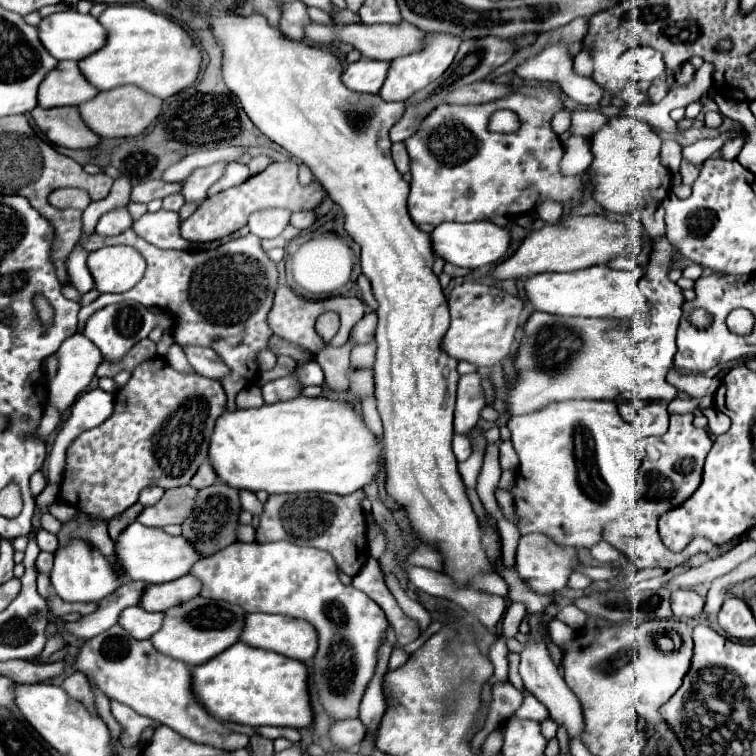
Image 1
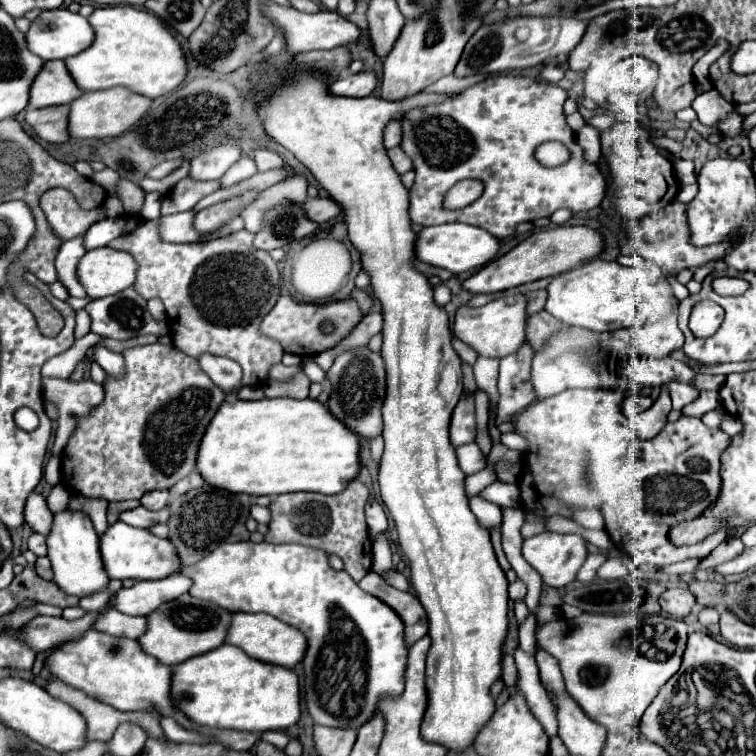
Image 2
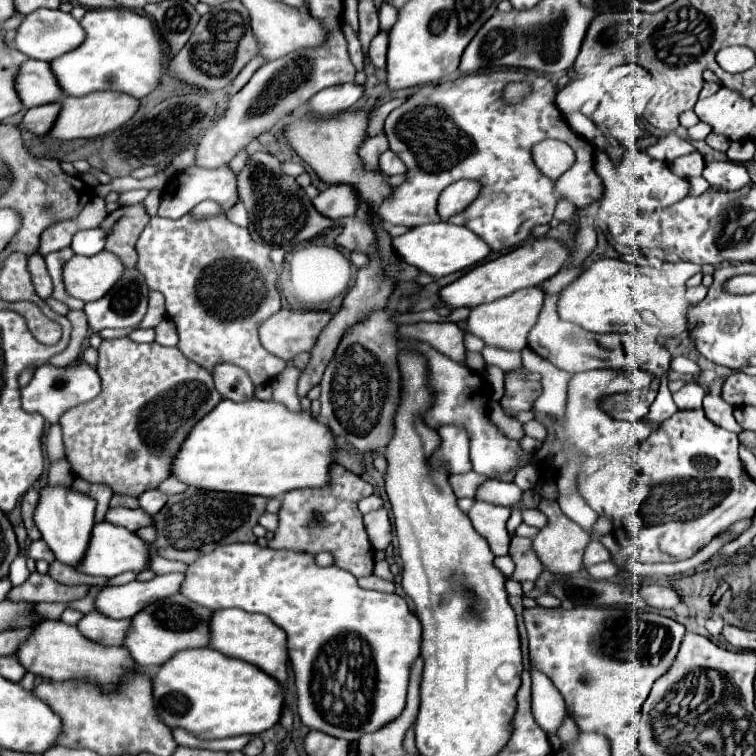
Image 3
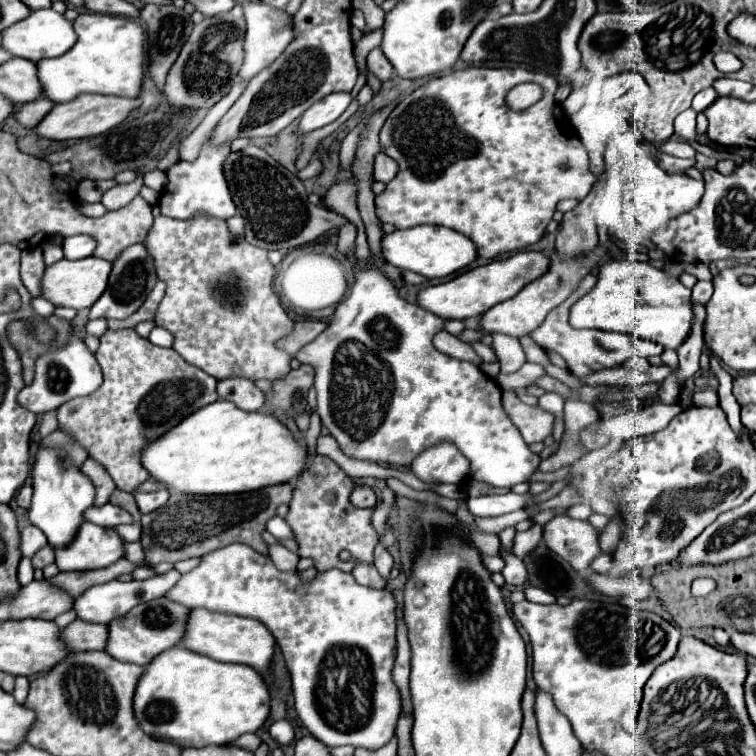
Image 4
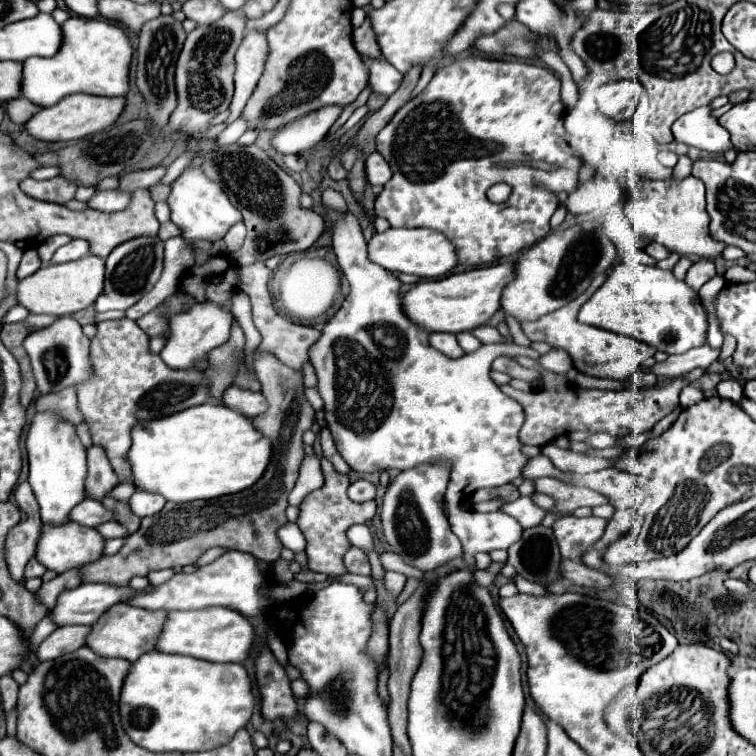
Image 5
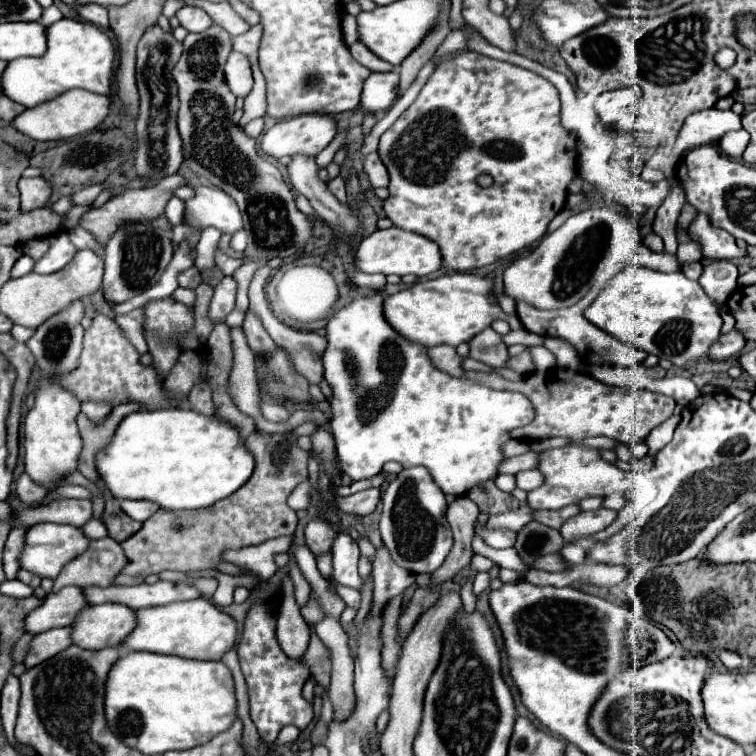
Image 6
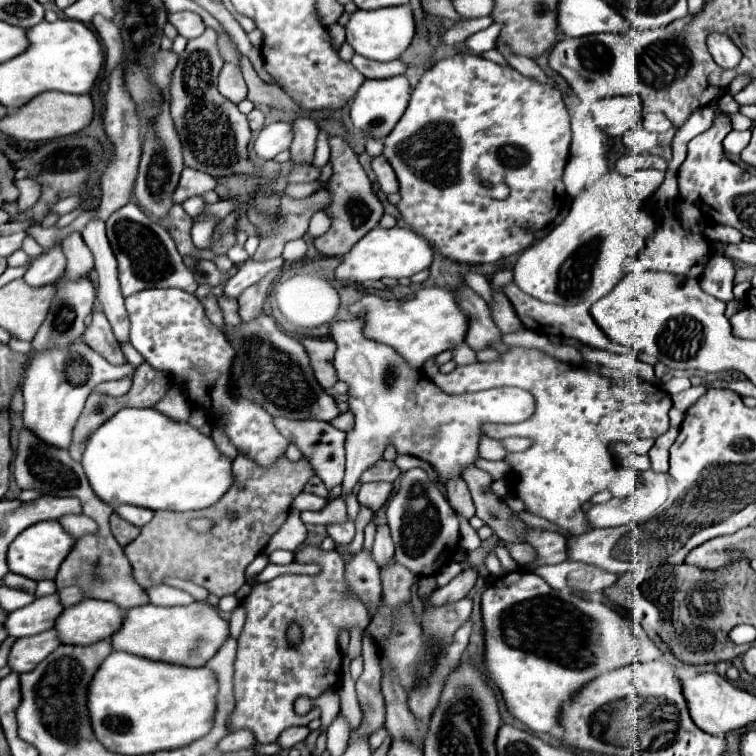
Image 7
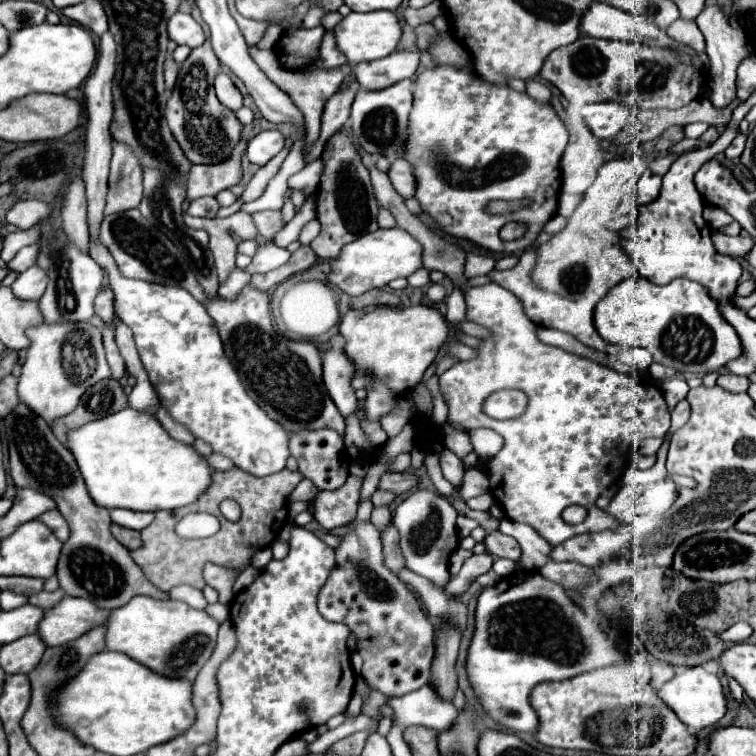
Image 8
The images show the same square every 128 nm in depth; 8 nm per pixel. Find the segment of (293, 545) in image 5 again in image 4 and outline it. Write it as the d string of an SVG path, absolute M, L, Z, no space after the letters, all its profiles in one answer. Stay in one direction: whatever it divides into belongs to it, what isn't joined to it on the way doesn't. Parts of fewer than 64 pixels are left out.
M280 516L270 518L268 524L266 524L266 530L268 530L274 538L290 538L290 536L292 536L290 526L288 526L288 524L284 522L284 518L280 518Z

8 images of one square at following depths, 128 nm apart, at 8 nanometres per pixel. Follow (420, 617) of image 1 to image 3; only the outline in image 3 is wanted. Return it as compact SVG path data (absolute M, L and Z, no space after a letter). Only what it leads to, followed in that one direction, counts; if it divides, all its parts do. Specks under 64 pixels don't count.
M376 510L364 516L364 524L370 536L370 542L374 546L374 550L386 550L386 546L392 540L392 526L390 526L390 518L388 518L388 510Z

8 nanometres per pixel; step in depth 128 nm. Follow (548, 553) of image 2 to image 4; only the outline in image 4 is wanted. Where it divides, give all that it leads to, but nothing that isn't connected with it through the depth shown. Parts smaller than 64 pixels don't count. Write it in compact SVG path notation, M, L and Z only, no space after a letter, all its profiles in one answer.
M556 514L544 526L544 544L560 558L568 560L578 572L586 570L590 562L602 552L598 534L586 520L574 520L566 514Z

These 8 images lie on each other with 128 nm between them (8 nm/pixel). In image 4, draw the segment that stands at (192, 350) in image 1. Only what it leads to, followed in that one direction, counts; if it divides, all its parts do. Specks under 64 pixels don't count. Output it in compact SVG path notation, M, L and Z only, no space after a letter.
M228 378L218 382L218 396L234 402L242 410L260 410L264 406L264 394L248 378Z

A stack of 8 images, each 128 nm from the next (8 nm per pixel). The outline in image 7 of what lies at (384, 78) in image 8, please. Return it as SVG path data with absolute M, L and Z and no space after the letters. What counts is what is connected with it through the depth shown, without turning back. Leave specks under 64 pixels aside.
M354 54L350 60L358 72L362 72L366 78L388 78L388 76L398 76L406 72L406 64L402 60L394 62L376 62L370 58L364 58L360 54Z

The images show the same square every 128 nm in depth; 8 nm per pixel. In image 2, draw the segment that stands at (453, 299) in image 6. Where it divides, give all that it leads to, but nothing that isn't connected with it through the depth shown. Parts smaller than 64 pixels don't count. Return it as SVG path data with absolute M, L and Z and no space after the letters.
M556 226L546 228L540 232L534 232L526 240L522 240L516 248L512 248L508 254L504 254L498 260L492 260L484 268L480 268L474 276L470 276L464 282L464 288L472 294L490 294L490 292L502 292L520 284L528 284L540 278L550 278L562 272L568 272L576 266L580 266L584 260L590 260L598 256L604 250L604 236L598 230L592 230L588 226Z

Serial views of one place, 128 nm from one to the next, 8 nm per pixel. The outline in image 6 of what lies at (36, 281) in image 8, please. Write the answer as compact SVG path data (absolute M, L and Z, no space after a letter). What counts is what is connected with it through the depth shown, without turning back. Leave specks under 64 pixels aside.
M66 232L52 234L48 240L50 240L50 250L48 250L46 256L44 256L42 260L38 260L36 266L34 266L34 272L38 272L38 274L58 272L60 268L64 268L64 266L74 258L74 252L78 250L78 248L68 240L68 234L66 234Z

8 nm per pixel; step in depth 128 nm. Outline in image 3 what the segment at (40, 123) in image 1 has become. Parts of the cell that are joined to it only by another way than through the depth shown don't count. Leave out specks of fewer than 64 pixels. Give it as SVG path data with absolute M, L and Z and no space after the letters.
M54 102L54 104L44 104L44 106L36 106L36 108L30 108L24 116L24 128L28 128L30 132L34 132L36 136L46 136L58 114L60 114L60 108L62 108L62 102Z

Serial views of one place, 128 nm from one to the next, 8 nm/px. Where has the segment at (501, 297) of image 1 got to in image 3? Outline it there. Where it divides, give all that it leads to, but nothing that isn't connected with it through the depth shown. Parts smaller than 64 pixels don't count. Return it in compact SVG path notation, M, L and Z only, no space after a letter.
M542 288L518 290L518 292L510 294L508 298L500 298L496 302L488 302L488 304L480 304L480 306L472 308L472 312L466 320L466 328L470 334L482 338L486 346L496 346L502 350L518 350L520 352L522 348L526 348L528 332L536 324L536 318L542 310L542 302L544 302Z

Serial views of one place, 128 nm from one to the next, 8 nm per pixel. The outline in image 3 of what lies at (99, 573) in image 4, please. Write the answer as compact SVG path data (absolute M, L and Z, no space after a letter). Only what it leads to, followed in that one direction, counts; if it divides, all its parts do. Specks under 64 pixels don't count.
M32 572L28 580L20 586L14 586L8 592L8 600L24 600L24 602L72 602L84 598L88 586L64 586L52 580L48 574Z

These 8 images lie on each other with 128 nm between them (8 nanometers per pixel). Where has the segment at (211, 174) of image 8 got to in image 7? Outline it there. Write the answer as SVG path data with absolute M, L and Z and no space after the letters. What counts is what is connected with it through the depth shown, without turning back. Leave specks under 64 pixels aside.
M184 168L182 176L180 176L180 182L176 186L176 192L172 194L172 200L176 204L182 204L186 198L198 196L198 194L214 190L214 188L216 188L216 178L212 178L204 172L192 170L192 168Z

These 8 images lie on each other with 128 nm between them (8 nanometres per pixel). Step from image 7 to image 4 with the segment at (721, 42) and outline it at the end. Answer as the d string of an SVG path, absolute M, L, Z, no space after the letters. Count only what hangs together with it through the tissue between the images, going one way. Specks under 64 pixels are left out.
M718 52L718 54L714 56L714 64L716 64L716 68L718 68L720 72L724 72L724 74L730 74L730 72L736 72L736 70L742 68L738 56L732 54L732 52Z

